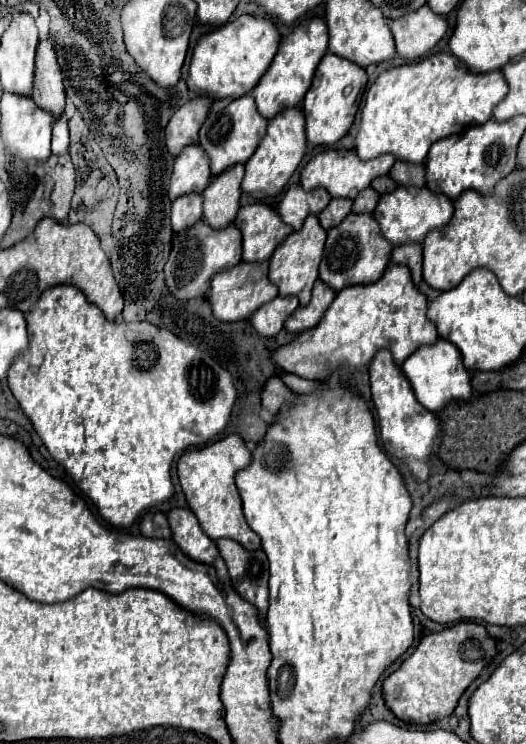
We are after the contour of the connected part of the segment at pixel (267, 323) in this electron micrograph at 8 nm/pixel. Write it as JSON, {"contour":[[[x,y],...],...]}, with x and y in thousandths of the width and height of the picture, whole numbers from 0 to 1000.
{"contour":[[[525,398],[521,403],[506,406],[479,422],[479,438],[490,444],[498,452],[525,452],[544,427],[567,414],[567,401],[563,398]]]}

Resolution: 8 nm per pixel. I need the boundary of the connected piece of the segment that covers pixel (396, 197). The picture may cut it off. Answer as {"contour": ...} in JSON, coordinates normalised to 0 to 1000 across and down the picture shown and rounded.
{"contour":[[[757,250],[749,258],[726,261],[719,269],[719,277],[711,282],[711,293],[722,301],[722,315],[753,328],[772,325],[802,325],[821,306],[840,306],[859,293],[859,269],[852,263],[821,258],[814,250],[791,253],[791,250]]]}

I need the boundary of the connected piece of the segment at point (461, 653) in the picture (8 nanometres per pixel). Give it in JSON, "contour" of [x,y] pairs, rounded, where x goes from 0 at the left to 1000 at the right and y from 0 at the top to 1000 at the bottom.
{"contour":[[[871,836],[840,849],[814,852],[764,895],[730,914],[738,952],[776,973],[817,973],[856,962],[882,927],[909,911],[916,898],[939,884],[943,866],[916,839]]]}

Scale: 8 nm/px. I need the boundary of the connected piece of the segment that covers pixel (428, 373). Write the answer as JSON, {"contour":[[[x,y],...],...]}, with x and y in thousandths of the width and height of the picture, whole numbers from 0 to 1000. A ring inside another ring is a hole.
{"contour":[[[833,454],[825,462],[814,462],[806,468],[798,465],[783,478],[768,484],[764,497],[776,505],[795,540],[817,554],[833,554],[837,546],[844,546],[844,540],[856,540],[856,535],[890,538],[897,530],[894,503],[878,489],[875,470],[867,470],[859,460],[848,460],[840,454]]]}

